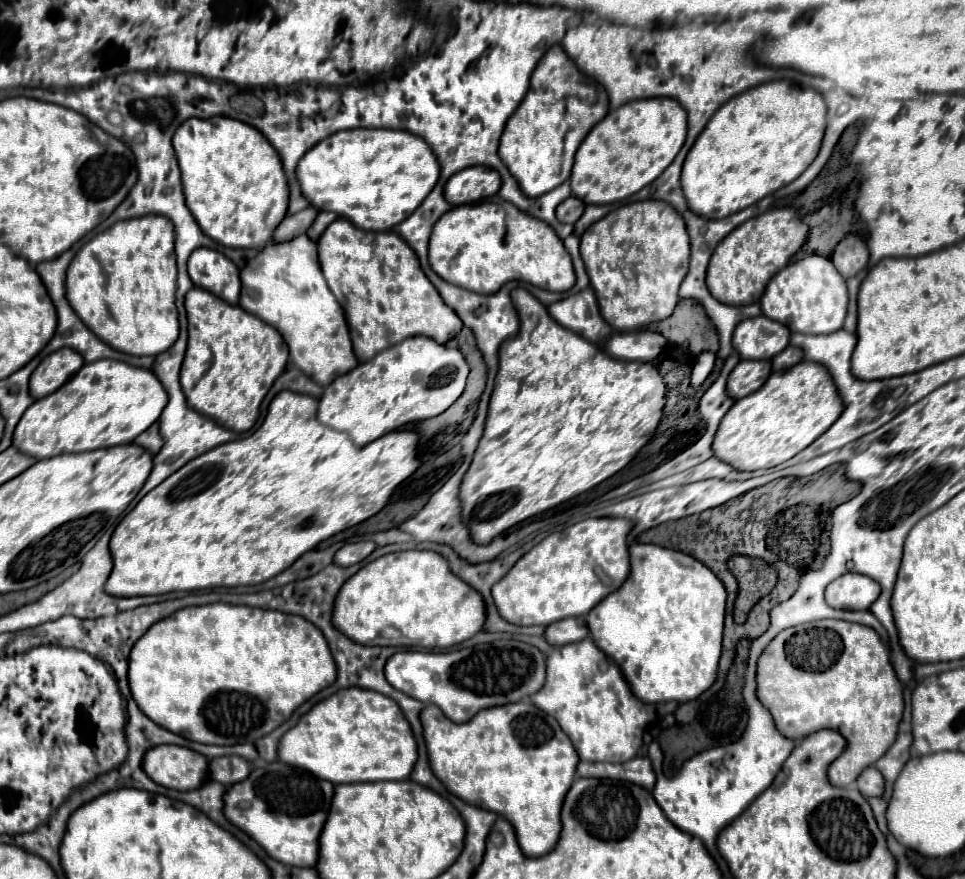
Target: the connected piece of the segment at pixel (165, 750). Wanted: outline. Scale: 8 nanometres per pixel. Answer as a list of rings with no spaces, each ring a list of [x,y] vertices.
[[[159,745],[147,751],[143,767],[167,789],[191,791],[207,781],[207,757],[179,745]]]

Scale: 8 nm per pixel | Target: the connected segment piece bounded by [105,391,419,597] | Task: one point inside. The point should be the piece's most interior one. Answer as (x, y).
(239, 515)

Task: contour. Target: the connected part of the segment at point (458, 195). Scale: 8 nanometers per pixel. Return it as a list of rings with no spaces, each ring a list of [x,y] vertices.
[[[467,167],[455,173],[445,185],[445,197],[451,205],[477,203],[481,199],[497,195],[501,177],[491,167]]]

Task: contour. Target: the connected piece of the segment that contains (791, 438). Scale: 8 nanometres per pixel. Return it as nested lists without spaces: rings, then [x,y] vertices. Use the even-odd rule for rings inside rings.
[[[801,361],[787,371],[773,373],[759,393],[733,403],[713,441],[715,457],[739,471],[775,467],[811,445],[837,421],[843,409],[845,405],[827,369],[811,361]]]

